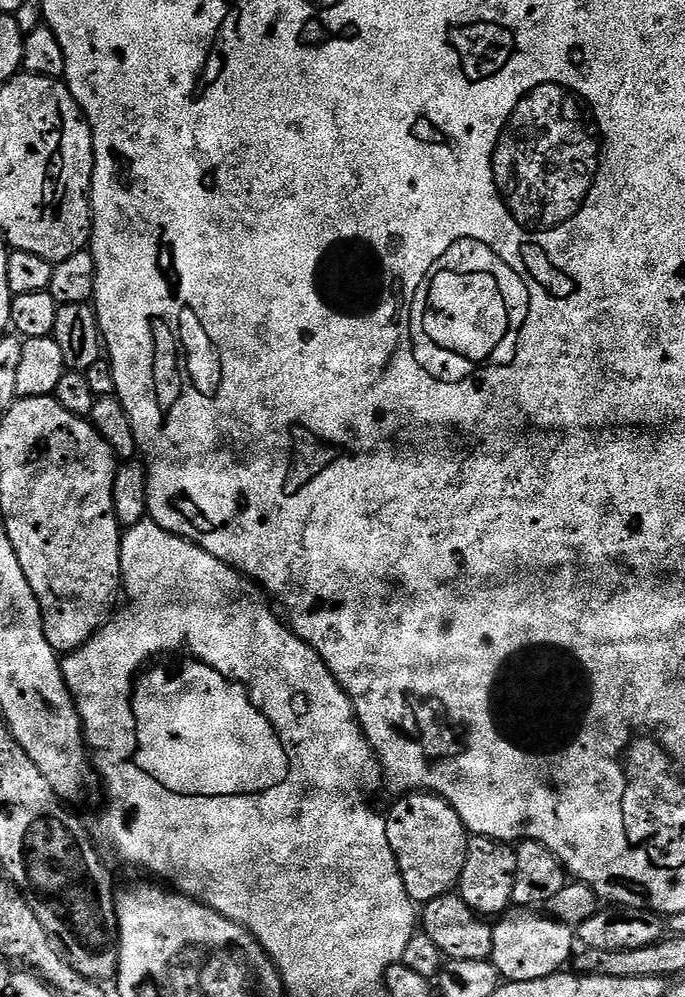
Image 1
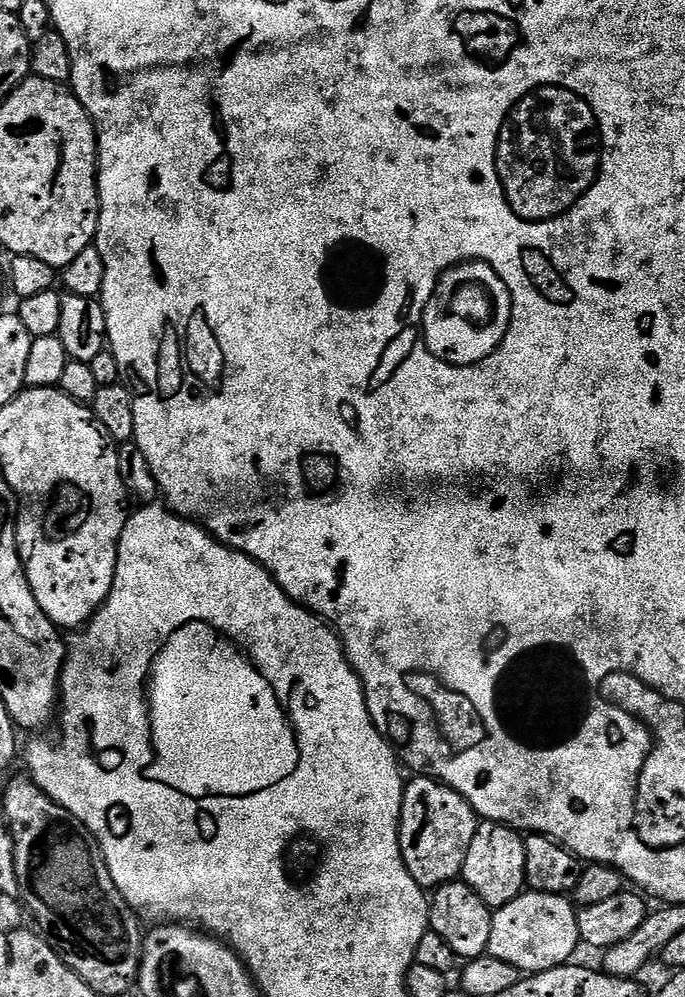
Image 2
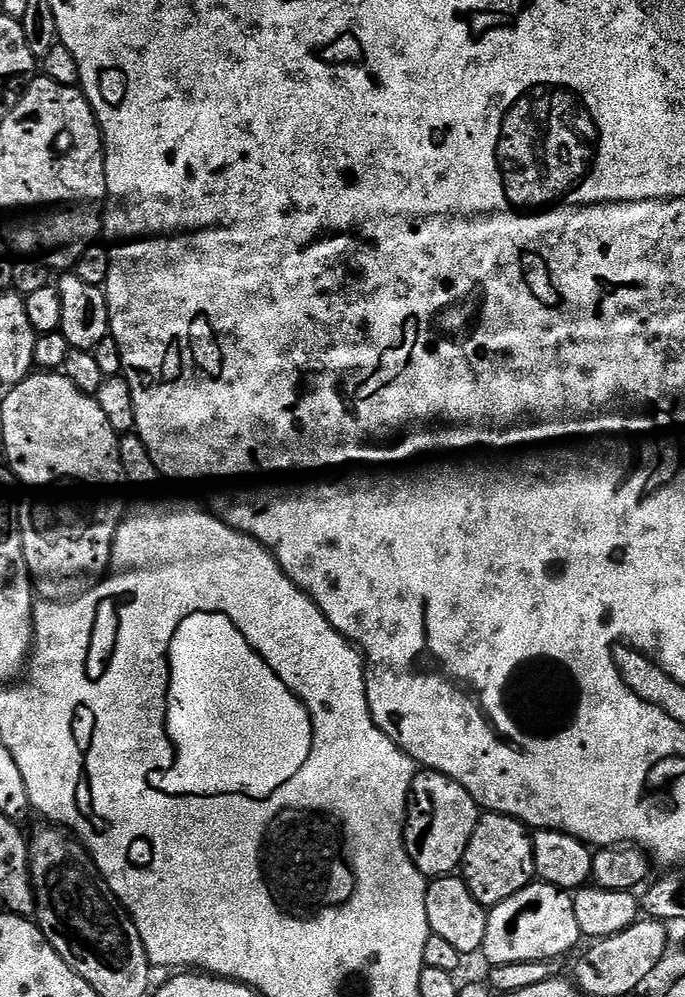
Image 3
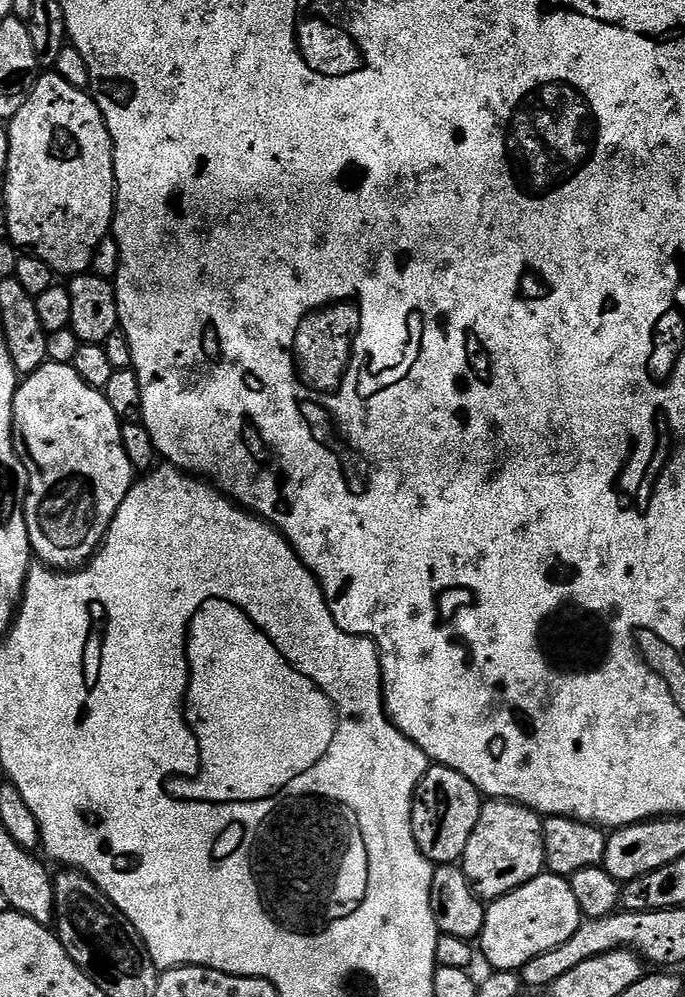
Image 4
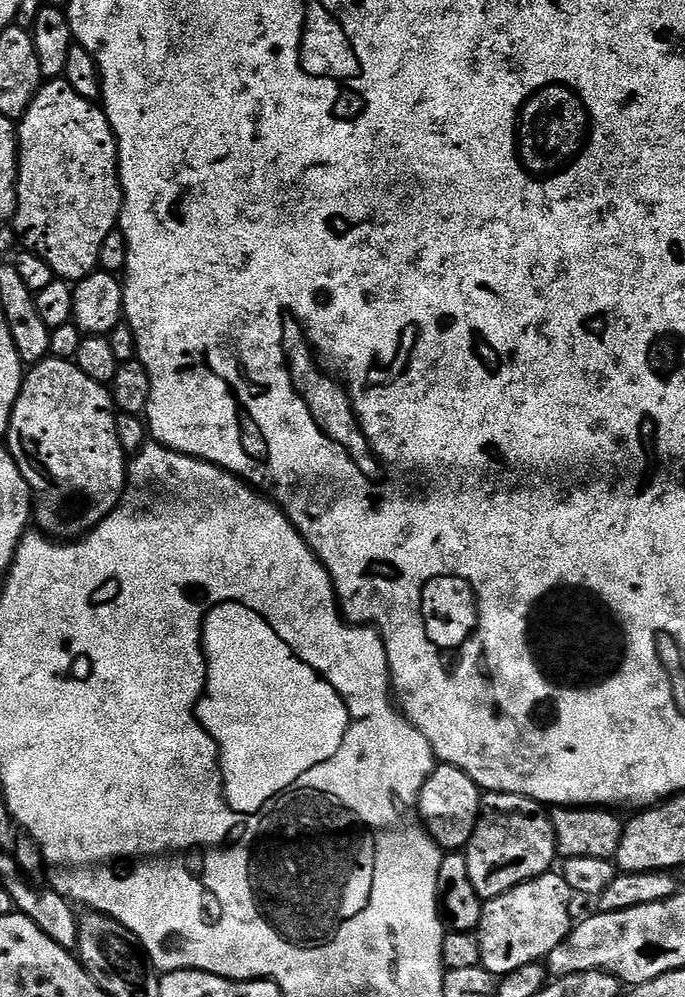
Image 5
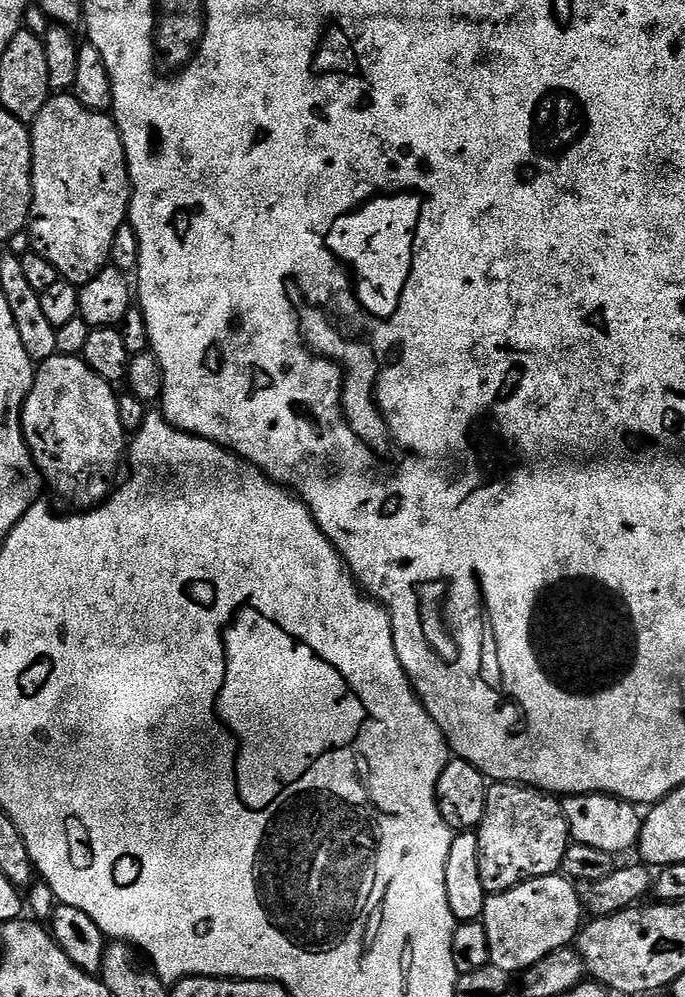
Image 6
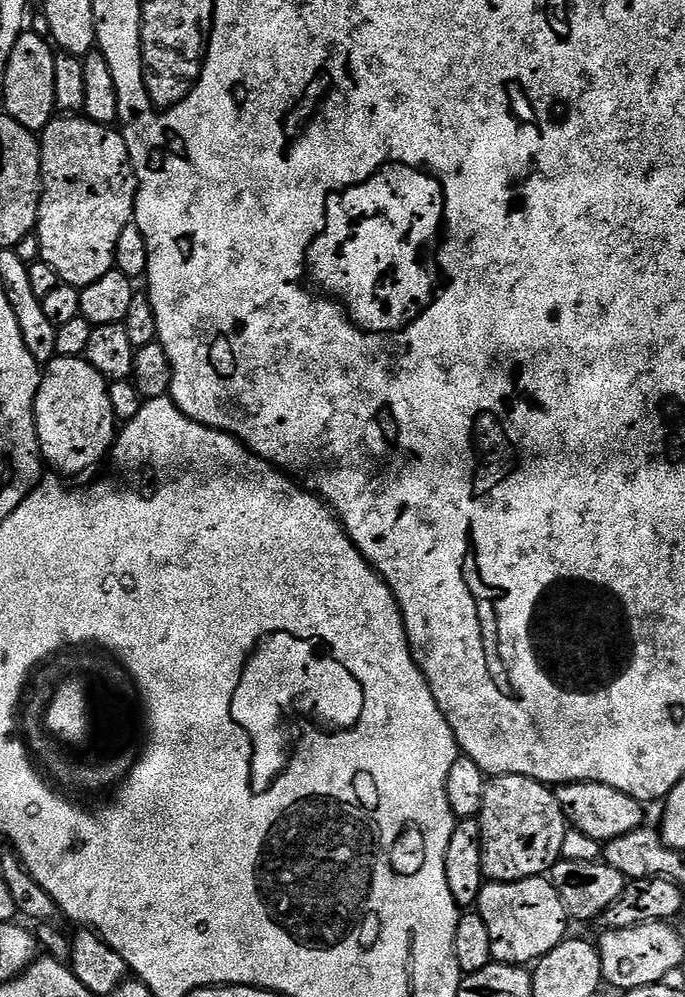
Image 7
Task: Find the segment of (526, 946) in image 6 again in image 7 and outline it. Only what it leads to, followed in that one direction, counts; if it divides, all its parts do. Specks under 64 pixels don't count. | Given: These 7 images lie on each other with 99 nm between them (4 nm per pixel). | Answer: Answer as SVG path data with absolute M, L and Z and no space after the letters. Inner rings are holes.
M531 876L509 884L485 883L480 891L478 911L490 929L490 950L498 964L531 965L554 950L569 935L570 917L554 890L551 879Z

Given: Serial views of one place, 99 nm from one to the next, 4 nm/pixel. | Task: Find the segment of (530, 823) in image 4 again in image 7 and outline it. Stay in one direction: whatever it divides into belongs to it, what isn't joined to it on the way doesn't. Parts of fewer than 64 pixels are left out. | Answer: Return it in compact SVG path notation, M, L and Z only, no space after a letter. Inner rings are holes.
M518 774L494 776L482 798L479 814L482 870L489 881L509 884L551 873L562 858L562 842L570 830L555 791L534 778Z

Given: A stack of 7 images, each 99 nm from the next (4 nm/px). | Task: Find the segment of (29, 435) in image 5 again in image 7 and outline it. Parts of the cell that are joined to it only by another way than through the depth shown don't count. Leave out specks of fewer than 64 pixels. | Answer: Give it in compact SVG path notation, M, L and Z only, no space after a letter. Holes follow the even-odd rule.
M57 355L43 369L36 395L36 441L40 444L41 457L56 467L53 469L64 474L84 472L111 453L118 435L118 421L114 406L110 406L108 386L109 381L83 356Z

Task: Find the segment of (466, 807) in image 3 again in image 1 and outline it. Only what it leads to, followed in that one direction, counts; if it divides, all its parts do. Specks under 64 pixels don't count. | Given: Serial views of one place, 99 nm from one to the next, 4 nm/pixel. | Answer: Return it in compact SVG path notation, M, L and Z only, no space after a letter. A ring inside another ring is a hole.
M421 790L401 795L399 799L386 812L386 834L390 838L390 850L394 850L398 870L410 898L423 906L434 898L449 895L459 885L470 833L464 827L462 818L458 818L454 806L440 796Z

